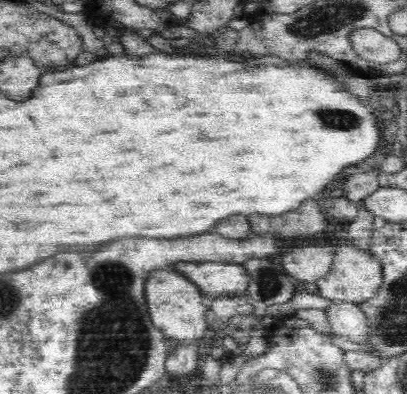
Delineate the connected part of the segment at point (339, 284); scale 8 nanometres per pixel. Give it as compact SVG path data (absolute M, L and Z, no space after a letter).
M354 245L339 246L329 271L317 281L320 296L328 300L354 302L359 305L374 297L382 285L383 266L372 250L359 249Z

